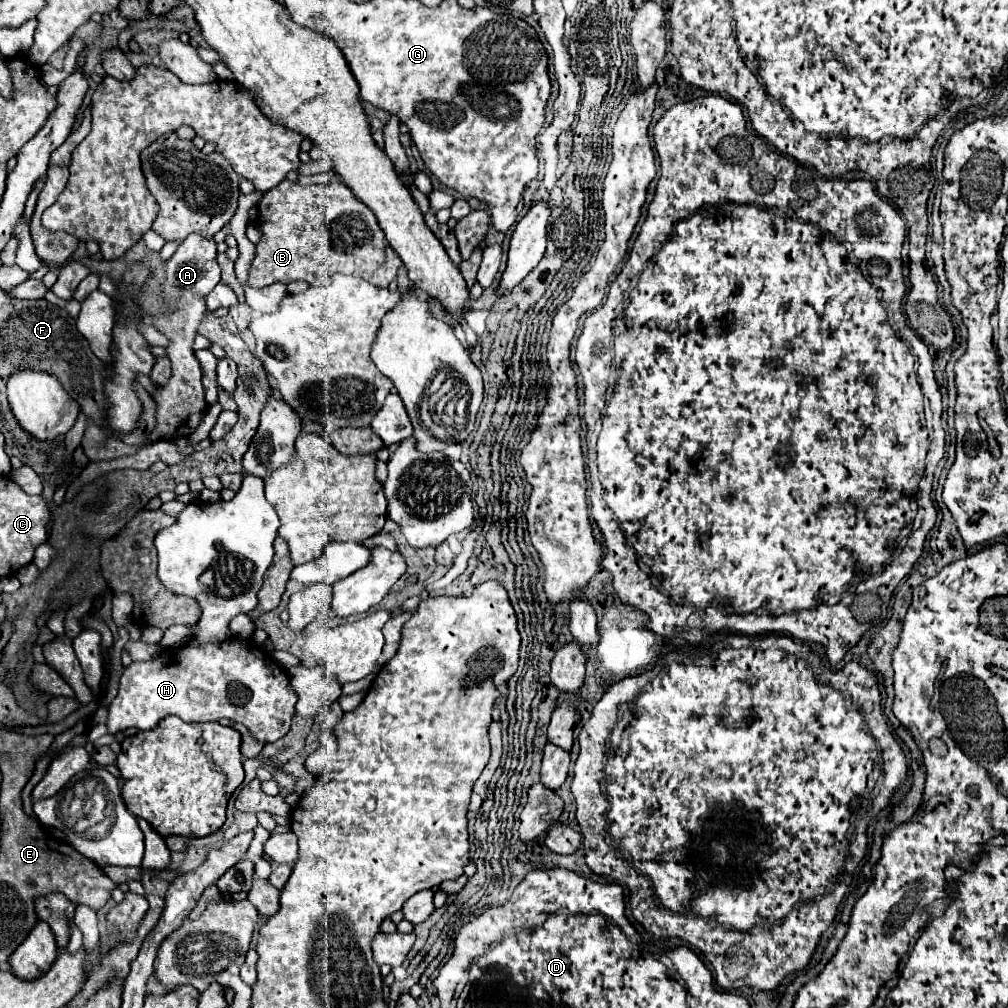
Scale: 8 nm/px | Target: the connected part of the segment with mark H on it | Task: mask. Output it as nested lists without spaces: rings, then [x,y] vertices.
[[[238,637],[226,641],[208,641],[208,643],[198,643],[194,639],[192,643],[172,647],[160,653],[160,657],[154,657],[150,661],[132,661],[124,669],[118,695],[108,707],[106,727],[108,733],[114,735],[128,727],[150,731],[166,715],[178,715],[184,721],[220,721],[228,717],[236,723],[246,725],[256,739],[264,743],[272,743],[288,733],[290,721],[294,717],[294,705],[296,705],[296,693],[290,687],[286,671],[278,663],[268,661],[266,653],[260,651],[254,643],[250,641],[246,643]]]

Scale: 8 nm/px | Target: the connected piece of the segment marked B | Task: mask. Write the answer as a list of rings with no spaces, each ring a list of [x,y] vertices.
[[[282,181],[258,203],[256,219],[262,239],[250,267],[250,287],[268,287],[276,281],[306,281],[324,285],[334,273],[362,277],[376,287],[388,287],[396,279],[402,261],[392,255],[384,231],[374,213],[338,181],[328,185],[300,185]]]

